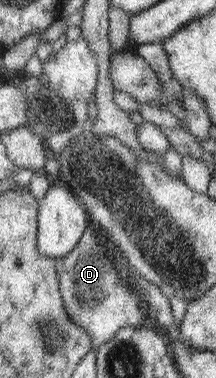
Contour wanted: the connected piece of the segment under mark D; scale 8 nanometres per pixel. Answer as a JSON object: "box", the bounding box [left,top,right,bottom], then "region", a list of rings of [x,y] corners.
{"box":[57,228,149,350],"region":[[[87,228],[74,251],[57,259],[57,266],[67,312],[75,324],[91,336],[95,349],[99,350],[123,328],[141,328],[147,324],[149,312],[144,301],[131,284],[121,280],[115,270],[115,260],[111,260],[111,252],[105,252],[103,240],[99,240],[95,228]]]}

